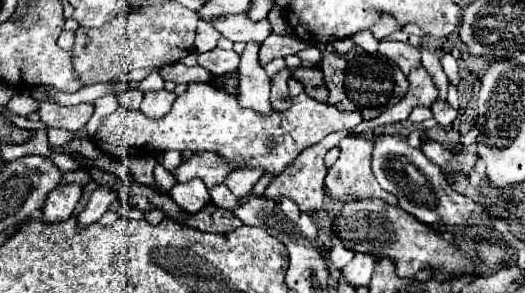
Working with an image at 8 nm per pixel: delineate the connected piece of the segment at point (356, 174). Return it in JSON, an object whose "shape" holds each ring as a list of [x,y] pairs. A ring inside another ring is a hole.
{"shape":[[[348,136],[340,142],[340,156],[326,174],[326,190],[334,202],[378,198],[378,200],[384,200],[392,206],[398,204],[398,198],[394,194],[382,190],[380,184],[376,182],[376,176],[372,172],[372,148],[374,148],[374,142],[370,138],[350,138]]]}

